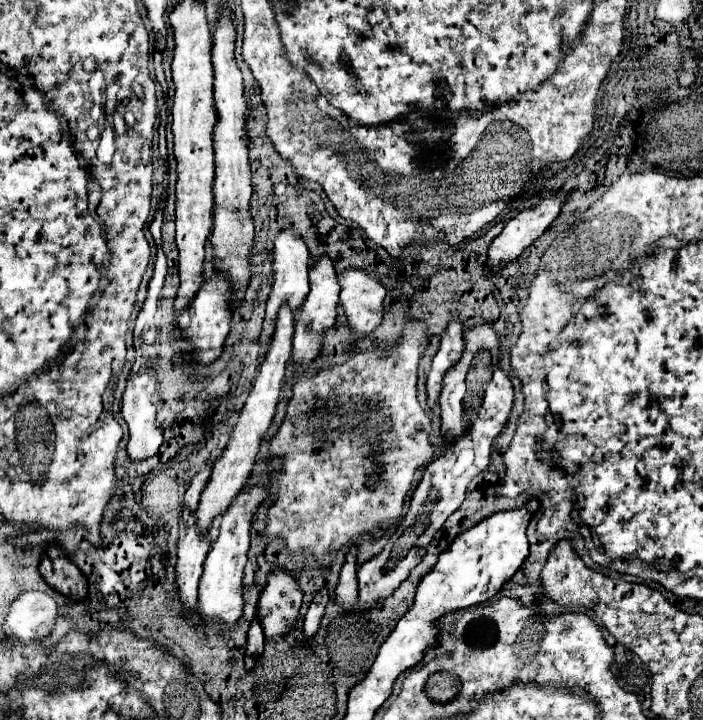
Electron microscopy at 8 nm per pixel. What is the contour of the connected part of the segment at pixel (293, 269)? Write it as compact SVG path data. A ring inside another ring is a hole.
M283 228L275 240L273 270L275 270L275 282L273 282L273 292L267 300L267 314L265 314L263 332L261 332L261 344L265 344L265 346L269 346L269 342L273 338L277 312L279 312L281 304L287 304L295 312L297 308L301 308L305 296L309 294L309 252L307 252L307 246L303 244L303 240L293 236L291 228Z

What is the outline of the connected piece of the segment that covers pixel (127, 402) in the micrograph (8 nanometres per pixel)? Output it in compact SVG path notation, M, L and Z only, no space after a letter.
M151 370L131 374L127 378L127 388L123 392L121 416L129 426L129 460L147 460L155 456L159 446L163 444L163 432L157 430L153 424L157 406L151 402L151 394L155 390L151 374Z

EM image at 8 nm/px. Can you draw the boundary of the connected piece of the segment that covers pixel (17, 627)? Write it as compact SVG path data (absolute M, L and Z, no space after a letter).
M27 590L13 600L7 614L7 628L19 642L45 640L57 616L57 602L51 594Z

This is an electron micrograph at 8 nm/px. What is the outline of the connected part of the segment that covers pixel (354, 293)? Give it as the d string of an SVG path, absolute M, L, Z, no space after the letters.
M345 270L339 274L341 306L355 338L367 338L383 320L383 300L387 290L369 278L363 270Z

